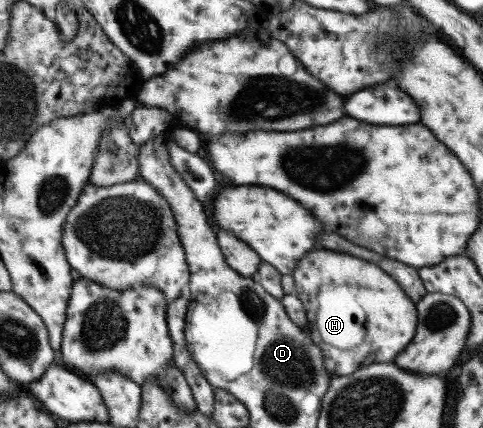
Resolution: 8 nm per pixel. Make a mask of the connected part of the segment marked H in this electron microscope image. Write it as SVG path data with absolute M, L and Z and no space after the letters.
M319 247L307 251L291 275L294 287L289 295L297 295L306 305L308 329L323 349L327 372L332 379L350 375L373 363L394 362L418 331L417 303L379 265Z

